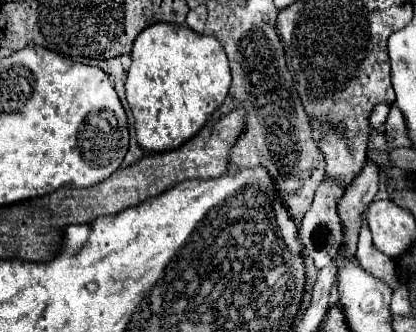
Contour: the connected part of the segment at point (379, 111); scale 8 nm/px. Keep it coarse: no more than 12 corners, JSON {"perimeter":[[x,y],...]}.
{"perimeter":[[389,103],[373,109],[371,127],[379,127],[387,119],[387,111],[393,105]]}

